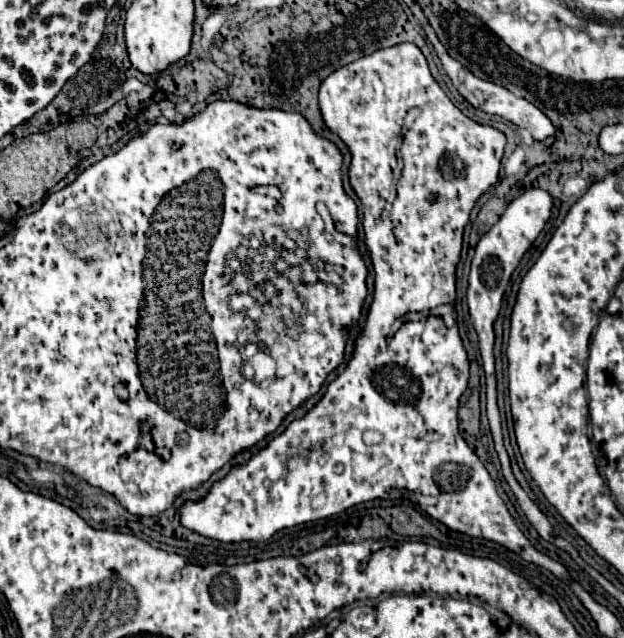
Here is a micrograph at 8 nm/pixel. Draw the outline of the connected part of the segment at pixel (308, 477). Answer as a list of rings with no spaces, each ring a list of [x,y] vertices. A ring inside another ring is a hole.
[[[408,42],[392,46],[392,48],[386,48],[386,50],[378,50],[378,52],[368,54],[368,56],[362,56],[360,60],[356,60],[352,64],[346,64],[346,66],[338,68],[336,72],[332,72],[322,82],[322,86],[320,86],[320,110],[322,110],[322,118],[324,118],[324,124],[328,126],[328,130],[334,132],[336,136],[340,136],[344,140],[344,144],[348,146],[348,150],[350,150],[352,160],[350,160],[348,180],[350,180],[350,186],[356,192],[356,196],[360,198],[362,208],[364,208],[364,220],[362,220],[362,224],[364,224],[364,236],[366,236],[364,242],[368,246],[368,254],[370,254],[370,260],[374,262],[374,274],[376,274],[374,276],[374,298],[372,298],[372,304],[370,304],[370,310],[368,310],[368,316],[366,316],[366,324],[364,324],[360,336],[354,340],[354,350],[352,350],[352,356],[350,356],[344,372],[338,374],[328,384],[326,394],[306,412],[306,416],[290,422],[288,428],[282,434],[274,436],[262,450],[258,450],[256,454],[252,454],[244,464],[232,466],[224,478],[220,478],[220,480],[216,480],[212,484],[212,488],[208,490],[208,494],[204,498],[184,502],[180,506],[180,524],[184,528],[192,530],[192,532],[198,532],[198,534],[202,534],[206,538],[212,538],[212,540],[218,540],[218,542],[244,542],[244,540],[258,542],[258,540],[268,540],[274,532],[278,532],[282,528],[290,528],[290,526],[296,526],[296,524],[304,524],[304,522],[328,518],[328,516],[340,514],[346,508],[356,506],[360,502],[368,502],[368,500],[376,500],[376,498],[394,498],[394,496],[398,496],[404,490],[412,490],[416,494],[434,496],[438,500],[436,506],[420,506],[420,508],[424,508],[432,518],[436,518],[442,524],[446,524],[450,530],[464,532],[464,534],[474,536],[474,538],[484,538],[484,540],[496,542],[496,544],[500,544],[500,546],[516,552],[516,554],[522,554],[522,558],[526,562],[534,562],[536,566],[548,568],[558,578],[570,578],[568,572],[566,572],[566,568],[560,562],[554,562],[546,554],[538,552],[526,540],[526,536],[520,532],[520,528],[516,526],[514,518],[510,516],[506,504],[502,502],[500,494],[496,492],[496,484],[490,478],[488,470],[484,468],[484,464],[480,462],[480,458],[468,448],[468,444],[460,436],[456,412],[458,412],[458,398],[462,396],[462,392],[468,386],[468,368],[470,368],[470,364],[468,364],[468,356],[466,356],[466,350],[462,346],[462,340],[460,340],[458,326],[455,324],[452,328],[448,328],[444,324],[444,320],[434,314],[436,306],[454,303],[456,299],[456,264],[460,260],[464,226],[470,220],[470,212],[472,212],[476,200],[490,186],[494,186],[498,182],[498,170],[500,170],[500,160],[502,160],[502,154],[504,154],[506,136],[500,130],[492,128],[492,126],[478,124],[478,122],[470,120],[468,116],[464,116],[450,102],[450,98],[444,94],[444,90],[438,86],[438,82],[432,78],[430,68],[428,68],[426,58],[420,52],[420,48],[416,44],[408,44]],[[396,136],[402,136],[402,144],[400,144],[398,150],[396,150]],[[362,454],[364,456],[374,456],[374,454],[386,456],[388,458],[388,466],[384,466],[382,470],[378,470],[372,476],[366,474],[366,478],[356,478],[354,476],[354,458],[358,458]]]

